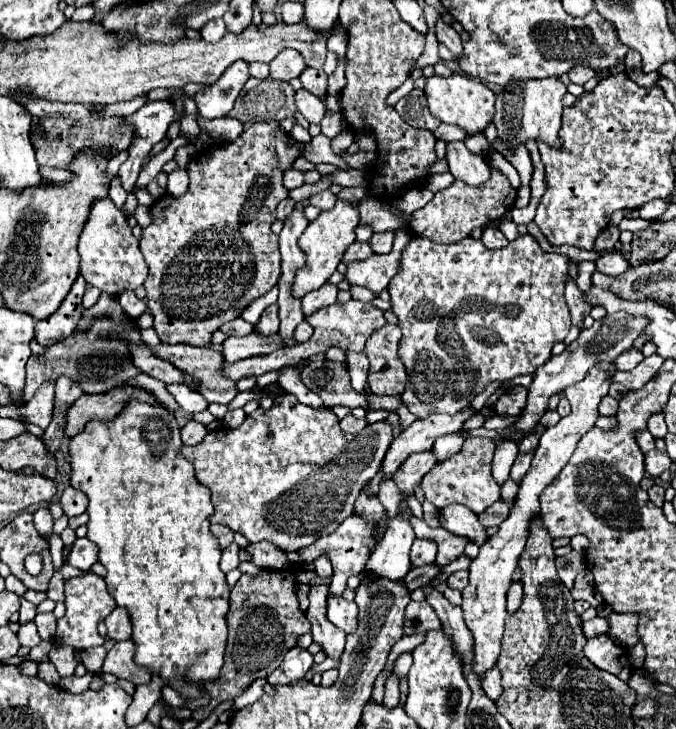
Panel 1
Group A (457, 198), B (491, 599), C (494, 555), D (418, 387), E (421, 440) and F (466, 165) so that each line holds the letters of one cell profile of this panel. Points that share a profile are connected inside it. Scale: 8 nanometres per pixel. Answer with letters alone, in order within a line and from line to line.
A
B C
D
E
F

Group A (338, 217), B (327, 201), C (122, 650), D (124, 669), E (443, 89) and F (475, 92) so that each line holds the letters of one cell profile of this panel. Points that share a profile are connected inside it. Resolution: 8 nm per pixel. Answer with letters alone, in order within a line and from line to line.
A
B
C D
E F

